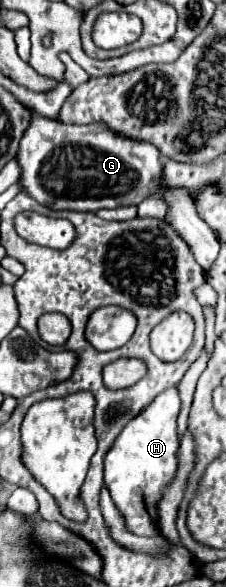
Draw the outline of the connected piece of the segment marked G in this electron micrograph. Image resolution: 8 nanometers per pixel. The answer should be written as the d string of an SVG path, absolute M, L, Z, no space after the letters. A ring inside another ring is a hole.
M33 112L31 126L25 132L17 164L21 168L19 186L21 192L37 200L39 204L51 208L51 210L81 210L81 212L97 212L101 208L119 208L119 206L131 206L139 204L145 196L157 190L159 180L159 162L161 154L151 142L133 140L129 136L113 132L105 124L89 124L89 126L67 126L57 120L45 118L37 112Z

